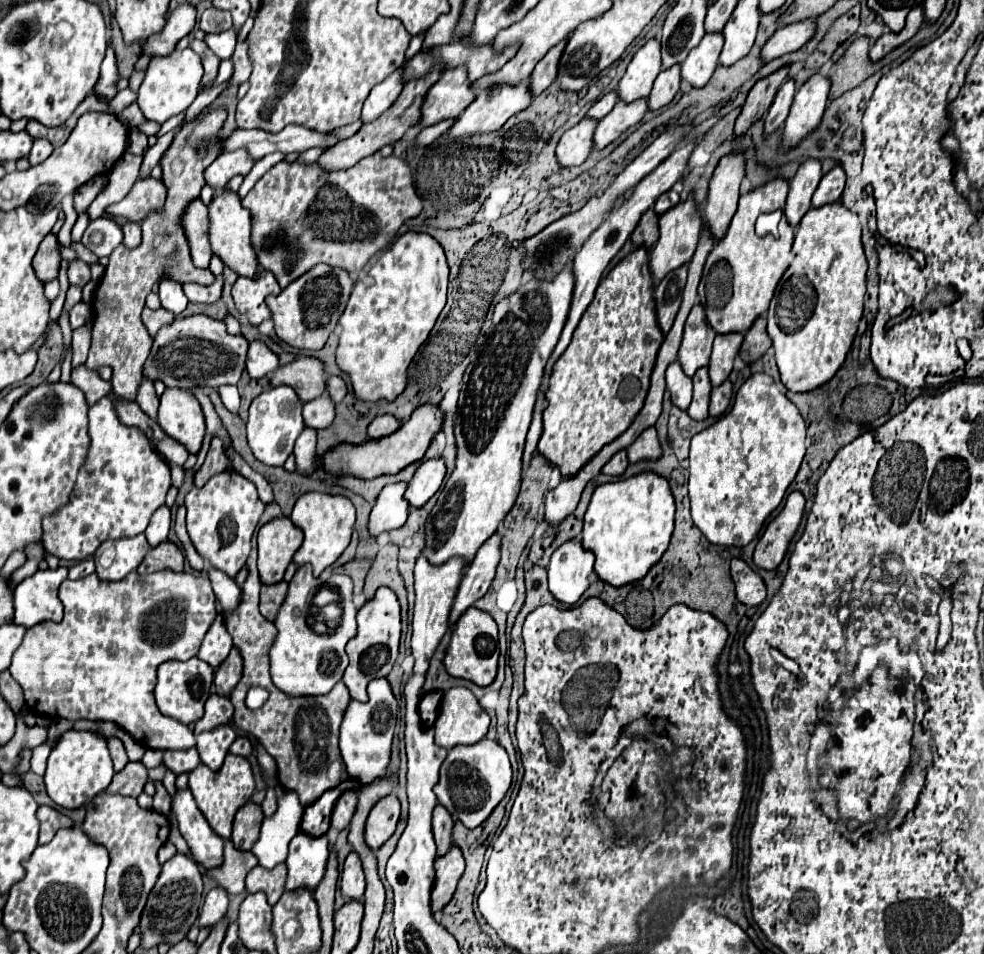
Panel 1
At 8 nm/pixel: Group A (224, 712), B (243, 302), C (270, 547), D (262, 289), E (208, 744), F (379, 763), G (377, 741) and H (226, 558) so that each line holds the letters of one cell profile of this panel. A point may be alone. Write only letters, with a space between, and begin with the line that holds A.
A
B D
C
E
F G
H

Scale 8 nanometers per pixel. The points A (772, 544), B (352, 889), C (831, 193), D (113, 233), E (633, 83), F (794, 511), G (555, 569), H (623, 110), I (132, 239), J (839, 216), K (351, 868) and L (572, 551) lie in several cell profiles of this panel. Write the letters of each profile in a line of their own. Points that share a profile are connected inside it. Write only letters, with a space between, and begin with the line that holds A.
A F
B K
C
D
E
G L
H
I
J

